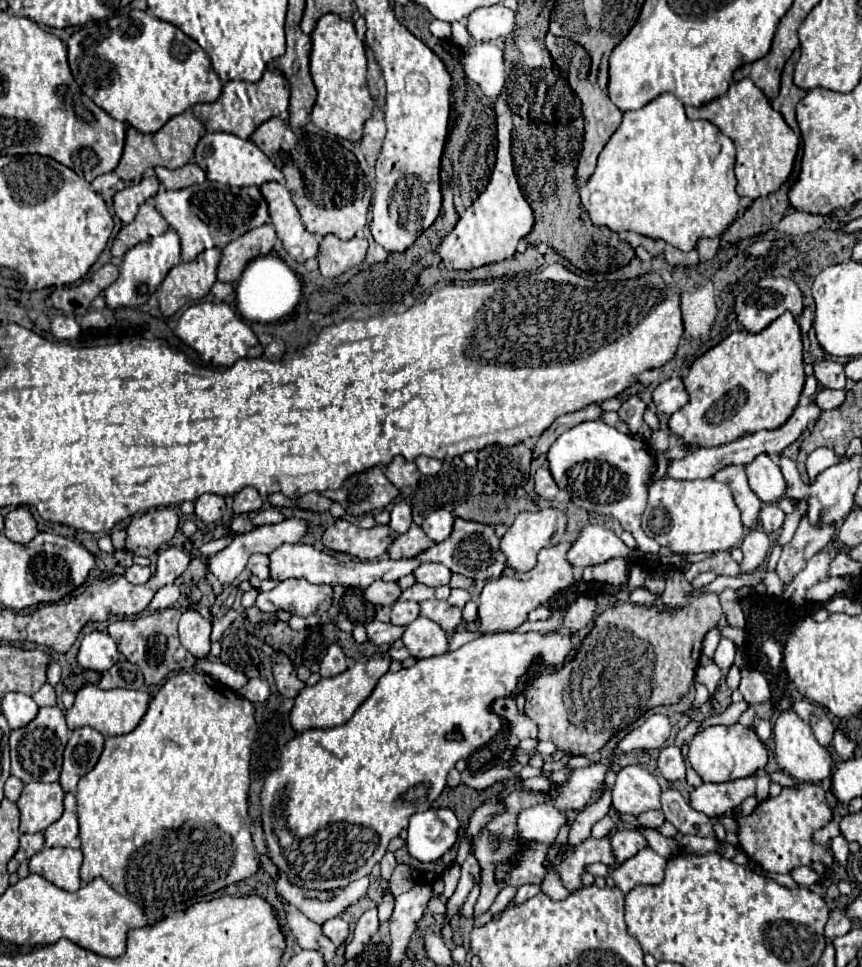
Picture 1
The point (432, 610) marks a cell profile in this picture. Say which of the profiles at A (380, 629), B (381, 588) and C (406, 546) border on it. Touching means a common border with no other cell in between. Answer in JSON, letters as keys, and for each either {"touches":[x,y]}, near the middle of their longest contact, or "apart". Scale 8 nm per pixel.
{"A":"apart","B":"apart","C":"apart"}

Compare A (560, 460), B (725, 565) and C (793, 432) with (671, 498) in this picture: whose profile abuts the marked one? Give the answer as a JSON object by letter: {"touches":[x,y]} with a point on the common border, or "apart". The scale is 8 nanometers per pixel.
{"A":{"touches":[641,522]},"B":{"touches":[720,551]},"C":{"touches":[688,479]}}

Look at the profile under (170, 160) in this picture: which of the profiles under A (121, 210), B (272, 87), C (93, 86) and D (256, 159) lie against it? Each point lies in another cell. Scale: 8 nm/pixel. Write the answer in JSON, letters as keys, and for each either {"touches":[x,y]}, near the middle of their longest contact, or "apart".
{"A":{"touches":[138,181]},"B":{"touches":[198,119]},"C":{"touches":[161,128]},"D":{"touches":[196,145]}}

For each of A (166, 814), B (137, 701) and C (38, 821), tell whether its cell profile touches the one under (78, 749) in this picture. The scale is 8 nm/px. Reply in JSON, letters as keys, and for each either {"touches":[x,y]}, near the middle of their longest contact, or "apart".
{"A":{"touches":[92,767]},"B":{"touches":[92,728]},"C":{"touches":[61,787]}}

